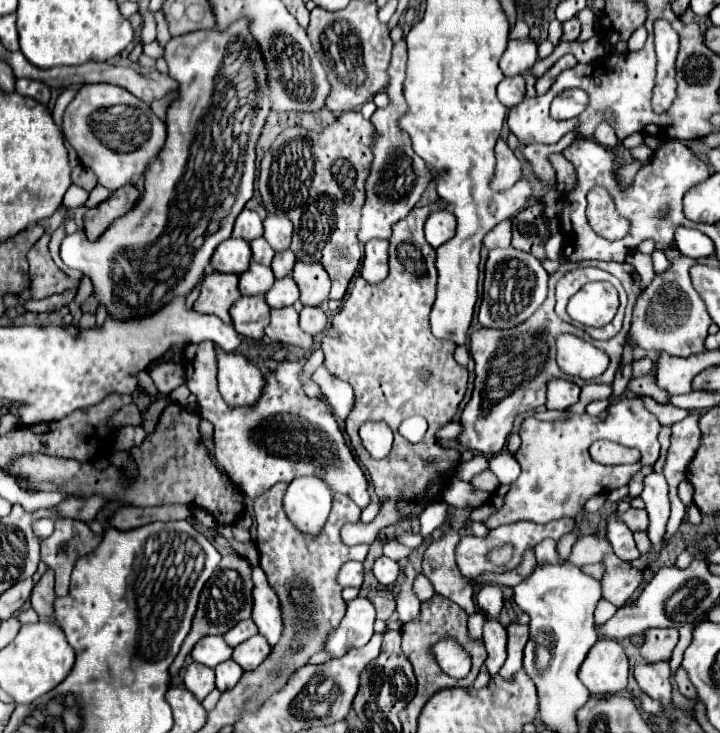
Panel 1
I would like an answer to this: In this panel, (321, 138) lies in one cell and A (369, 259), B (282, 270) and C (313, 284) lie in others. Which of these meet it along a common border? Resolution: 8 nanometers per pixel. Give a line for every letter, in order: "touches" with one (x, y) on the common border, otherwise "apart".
A: touches (362, 256)
B: touches (294, 253)
C: touches (322, 267)

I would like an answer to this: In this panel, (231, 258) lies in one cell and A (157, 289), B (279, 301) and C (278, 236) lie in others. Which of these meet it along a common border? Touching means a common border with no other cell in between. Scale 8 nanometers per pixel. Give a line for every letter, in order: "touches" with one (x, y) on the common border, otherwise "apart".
A: touches (216, 248)
B: apart
C: apart

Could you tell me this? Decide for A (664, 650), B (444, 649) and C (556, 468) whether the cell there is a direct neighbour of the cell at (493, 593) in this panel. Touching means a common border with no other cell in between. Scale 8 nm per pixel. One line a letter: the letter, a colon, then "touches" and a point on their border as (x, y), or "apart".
A: apart
B: apart
C: apart

